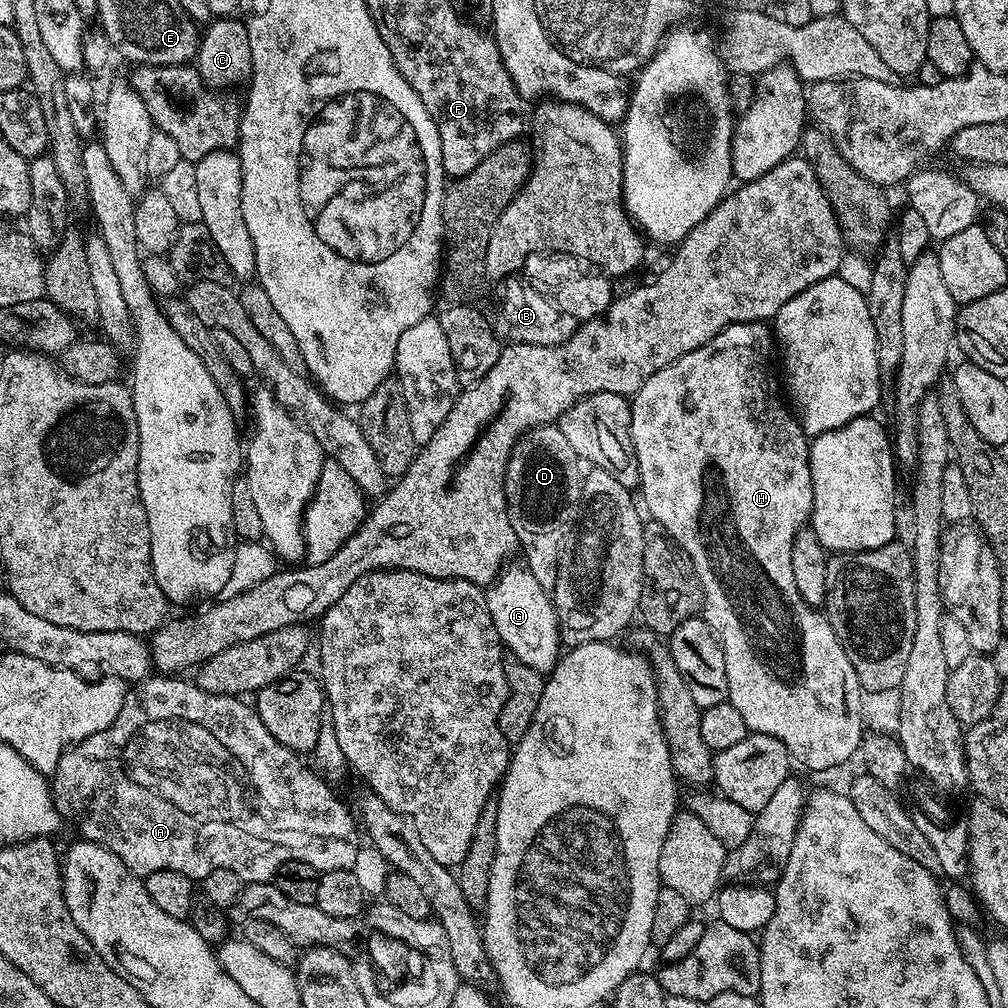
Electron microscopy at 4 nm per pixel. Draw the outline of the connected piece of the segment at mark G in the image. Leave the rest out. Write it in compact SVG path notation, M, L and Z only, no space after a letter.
M523 563L511 564L487 585L490 618L494 622L494 630L498 630L500 643L511 655L526 662L526 666L547 674L559 663L562 655L556 607L552 605L551 595L544 592L542 586L538 586L534 574L530 574Z

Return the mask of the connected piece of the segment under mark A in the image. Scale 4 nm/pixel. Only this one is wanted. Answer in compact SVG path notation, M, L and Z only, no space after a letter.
M152 674L147 680L133 683L124 693L118 718L114 718L106 730L98 730L98 734L90 734L90 738L80 740L64 751L55 772L50 776L52 805L58 810L61 821L76 820L76 828L83 839L92 840L118 854L125 866L141 878L158 870L178 870L178 874L186 874L192 881L202 882L210 870L221 868L234 870L234 874L238 874L244 884L262 884L275 877L278 866L291 860L310 862L317 874L330 870L351 870L362 845L362 836L350 808L348 813L347 806L328 789L327 782L319 780L310 769L304 768L300 761L303 759L282 746L282 742L278 742L278 738L274 738L274 734L262 726L262 718L258 718L251 703L243 704L245 701L235 696L207 692L191 679L176 679L180 678L172 674Z

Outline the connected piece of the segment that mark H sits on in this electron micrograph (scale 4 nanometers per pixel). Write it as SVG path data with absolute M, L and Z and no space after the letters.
M767 323L731 324L729 328L724 328L717 336L710 338L710 342L698 346L698 350L690 350L670 366L650 374L650 378L646 378L631 397L630 434L638 458L638 492L639 495L644 495L643 507L646 512L648 507L647 515L657 520L676 541L677 546L686 553L700 583L704 595L703 618L715 632L726 658L727 703L732 704L734 710L738 710L738 714L742 714L749 733L757 732L770 738L778 738L778 742L786 746L789 757L795 763L797 760L802 767L809 768L812 772L824 772L827 768L836 768L839 764L846 763L852 755L855 757L861 751L861 741L866 735L866 723L860 702L862 689L858 682L858 674L854 674L854 666L850 666L850 658L846 658L846 650L834 634L827 615L823 611L811 608L798 594L798 586L794 586L794 570L790 567L790 546L796 533L809 523L812 514L812 479L808 461L810 440L804 435L799 419L790 411L785 397L779 396L782 384L781 381L780 384L776 381L776 372L772 369L772 344L774 348L774 332Z

